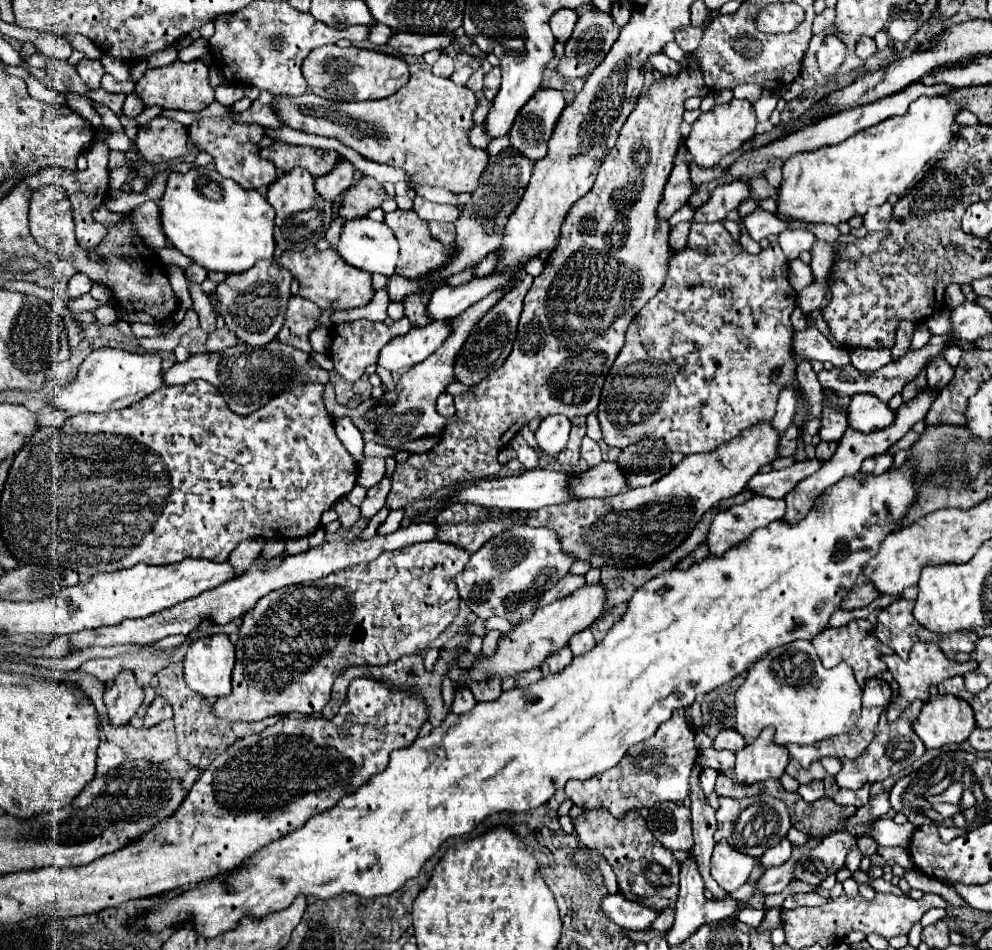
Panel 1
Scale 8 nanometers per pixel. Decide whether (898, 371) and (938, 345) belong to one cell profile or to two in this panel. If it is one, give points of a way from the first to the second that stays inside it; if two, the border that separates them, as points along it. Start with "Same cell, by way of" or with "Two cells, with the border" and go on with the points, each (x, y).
Same cell, by way of (917, 358)

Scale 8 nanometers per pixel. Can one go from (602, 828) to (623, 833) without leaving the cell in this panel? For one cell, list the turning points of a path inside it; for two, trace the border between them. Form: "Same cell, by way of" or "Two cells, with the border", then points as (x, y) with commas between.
Same cell, by way of (612, 837)

